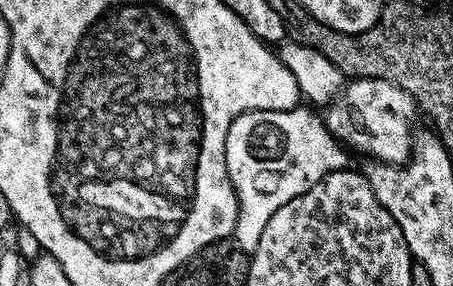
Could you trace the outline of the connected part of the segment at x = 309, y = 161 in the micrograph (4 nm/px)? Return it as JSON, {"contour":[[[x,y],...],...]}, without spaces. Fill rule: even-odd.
{"contour":[[[297,105],[289,111],[248,111],[230,125],[226,137],[226,169],[236,190],[236,200],[240,203],[234,241],[246,252],[255,251],[262,229],[266,229],[266,221],[270,221],[286,201],[306,193],[306,189],[322,181],[332,171],[342,171],[349,166],[349,152],[328,130],[325,122],[307,109],[312,110]],[[264,134],[276,134],[284,139],[280,152],[273,159],[259,159],[252,152],[252,138]]]}

